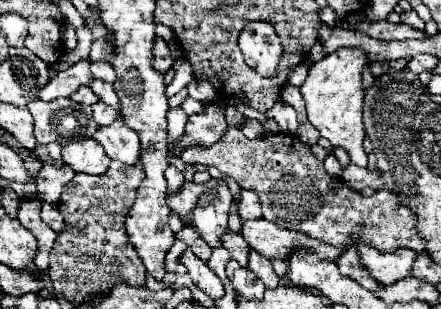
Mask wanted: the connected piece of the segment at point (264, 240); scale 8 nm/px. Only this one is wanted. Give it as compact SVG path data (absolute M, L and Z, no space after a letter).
M264 218L242 220L240 234L250 244L252 250L260 252L266 258L286 258L298 246L304 246L316 252L320 258L328 258L328 260L336 260L340 256L338 248L318 242L314 238L308 238L302 232L280 228L274 222L268 222Z

